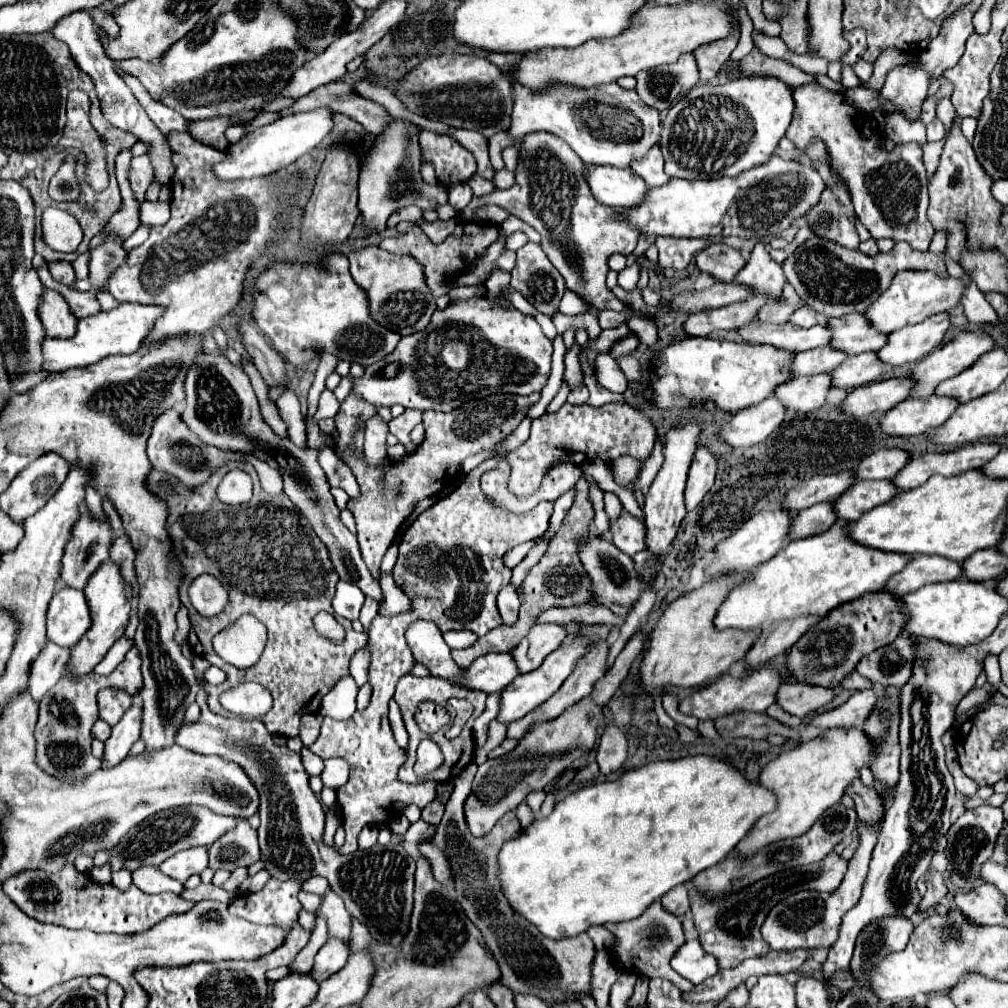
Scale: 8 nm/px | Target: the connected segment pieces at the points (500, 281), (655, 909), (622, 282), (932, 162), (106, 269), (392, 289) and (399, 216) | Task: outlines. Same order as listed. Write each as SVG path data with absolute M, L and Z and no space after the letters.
M494 268L492 274L490 274L490 278L488 278L486 284L484 284L484 286L486 286L486 296L488 296L490 300L494 300L494 298L498 296L498 300L506 304L506 298L500 294L500 290L506 288L508 284L510 284L510 274L508 274L506 270L502 270L502 268Z
M654 902L652 906L648 906L648 910L644 910L644 914L640 914L640 918L634 918L632 922L614 922L606 926L614 936L616 936L616 950L626 950L620 958L622 962L632 962L642 976L654 978L666 978L672 984L676 984L680 990L692 990L692 982L688 982L686 978L682 978L680 974L676 974L670 966L670 960L674 956L674 952L684 944L684 932L682 932L682 924L678 920L678 916L674 914L666 914L666 910L660 906L660 902Z
M632 264L624 270L618 272L618 286L622 286L626 292L632 292L638 284L638 272L640 272L640 264Z
M944 142L924 144L924 164L926 164L926 170L928 170L928 178L932 178L936 168L938 168L938 158L942 154L942 146L944 146Z
M108 238L106 244L98 246L96 250L90 250L90 282L92 286L104 286L108 282L108 274L124 262L126 250L122 248L120 240Z
M366 246L354 252L348 252L350 274L354 282L366 292L370 316L384 328L398 332L400 336L414 334L428 326L436 302L428 292L424 282L424 270L412 256L396 256L378 246Z
M408 206L408 208L400 208L396 214L392 214L388 218L388 226L396 226L400 222L416 222L416 226L426 226L428 222L422 218L422 210L416 206Z

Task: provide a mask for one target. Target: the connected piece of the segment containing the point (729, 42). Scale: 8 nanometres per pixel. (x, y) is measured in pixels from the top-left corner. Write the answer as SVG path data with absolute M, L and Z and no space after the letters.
M734 28L732 34L728 34L728 38L714 40L710 44L702 44L702 46L698 46L694 50L702 82L708 82L708 80L712 80L718 74L718 70L722 68L722 64L730 58L732 50L736 48L738 38L740 38L740 30Z

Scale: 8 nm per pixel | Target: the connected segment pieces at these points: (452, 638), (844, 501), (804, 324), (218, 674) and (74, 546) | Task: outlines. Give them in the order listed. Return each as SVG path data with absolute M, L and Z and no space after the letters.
M460 630L460 632L448 632L448 634L444 634L444 640L446 640L446 644L450 648L462 650L462 648L470 648L478 640L478 636L474 636L468 630Z
M854 482L838 500L834 500L834 512L842 520L860 518L864 510L870 510L872 506L880 506L880 502L888 502L892 494L898 490L892 486L892 482Z
M802 306L802 308L798 308L798 310L792 314L790 322L796 324L796 326L800 326L800 328L812 328L812 326L818 324L818 316L816 316L814 310L810 310L808 306Z
M210 666L210 668L202 674L202 678L204 678L206 682L210 682L210 684L222 684L222 682L226 680L226 674L224 674L220 668Z
M82 516L70 536L62 558L62 574L66 586L82 590L88 578L108 560L112 544L112 528L108 520L92 520Z

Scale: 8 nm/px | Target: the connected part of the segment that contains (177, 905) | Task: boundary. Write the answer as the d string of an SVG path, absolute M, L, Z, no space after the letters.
M66 866L60 874L44 874L44 870L30 870L28 874L20 874L20 878L12 878L12 882L4 882L2 890L24 914L38 922L116 934L134 934L148 930L166 916L182 914L194 904L174 892L144 894L136 886L130 886L128 892L120 892L112 884L100 886L92 882L90 876L78 872L74 866Z

